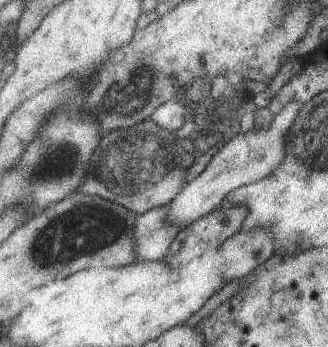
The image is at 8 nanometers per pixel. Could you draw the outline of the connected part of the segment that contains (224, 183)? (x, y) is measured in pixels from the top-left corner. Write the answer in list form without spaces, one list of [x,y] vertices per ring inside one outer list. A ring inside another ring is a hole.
[[[290,98],[286,106],[273,115],[273,121],[268,129],[257,131],[251,128],[246,133],[232,137],[226,145],[214,153],[204,171],[198,177],[194,177],[190,183],[185,183],[180,193],[168,203],[166,221],[170,225],[176,225],[178,229],[186,227],[214,211],[228,193],[238,187],[255,183],[268,176],[268,173],[272,173],[278,167],[278,163],[284,159],[282,157],[284,155],[284,135],[290,131],[294,117],[301,109],[302,105],[296,99]]]

